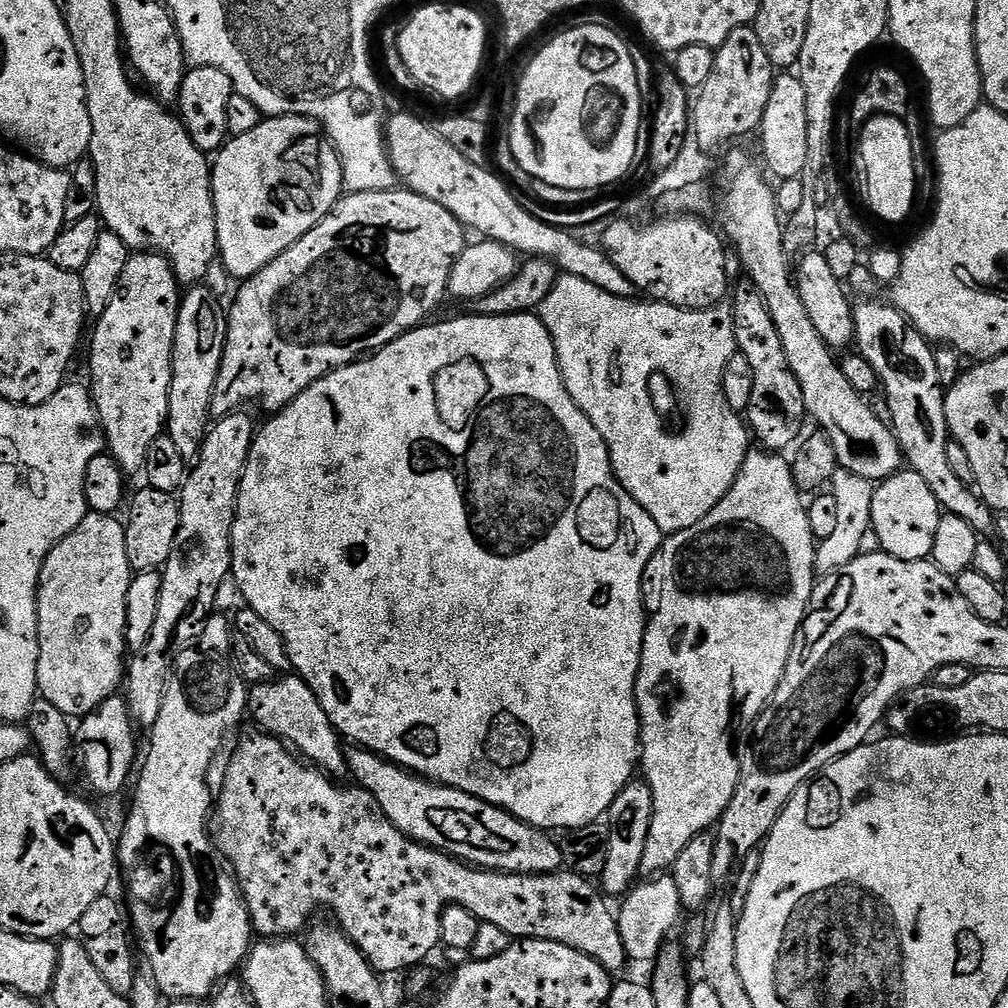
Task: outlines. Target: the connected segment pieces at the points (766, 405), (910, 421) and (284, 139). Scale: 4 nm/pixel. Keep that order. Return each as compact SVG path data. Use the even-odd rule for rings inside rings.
M747 278L741 280L737 288L735 285L736 301L731 301L730 307L736 327L736 351L750 362L750 370L754 370L754 394L750 394L746 424L751 435L755 439L757 436L767 451L780 454L785 451L783 448L792 443L795 445L801 439L800 431L806 421L802 386L798 386L798 378L794 378L794 370L790 370L790 362L786 362L782 338L778 338L774 318L770 318L770 310L758 286Z
M858 302L853 312L855 347L858 355L874 366L882 392L884 388L890 427L896 433L896 441L904 452L907 467L922 474L926 486L930 486L934 498L938 498L941 509L947 515L964 519L968 525L974 526L977 534L995 533L996 516L992 508L980 499L969 484L954 475L946 459L946 446L950 439L948 411L944 409L946 390L940 385L933 345L911 325L911 321L905 319L903 313L889 303Z
M270 116L250 134L233 136L215 153L212 197L218 226L218 256L233 278L247 278L278 258L314 226L332 215L345 191L340 155L316 121L308 116Z

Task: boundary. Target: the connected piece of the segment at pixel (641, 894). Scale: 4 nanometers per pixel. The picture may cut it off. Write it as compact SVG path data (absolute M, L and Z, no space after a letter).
M661 874L651 882L637 883L623 897L622 903L624 905L618 908L616 921L622 934L622 946L626 946L629 961L637 960L640 964L646 963L647 960L648 963L655 961L682 915L678 886L674 886L674 878L671 874Z

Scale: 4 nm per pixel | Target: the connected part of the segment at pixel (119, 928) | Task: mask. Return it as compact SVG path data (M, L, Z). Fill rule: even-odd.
M112 894L100 896L86 910L86 914L82 914L78 925L78 939L82 946L86 946L90 962L94 962L98 974L102 974L102 979L108 983L110 990L114 990L114 994L131 997L138 971L138 956L134 951L134 932L130 927L130 916L125 905L121 901L119 904Z

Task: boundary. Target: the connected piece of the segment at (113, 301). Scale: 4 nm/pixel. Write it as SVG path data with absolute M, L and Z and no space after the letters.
M154 252L132 254L126 262L126 270L122 270L118 290L114 298L110 298L110 306L106 306L106 314L95 321L92 353L88 356L88 368L92 371L92 401L96 403L96 415L104 430L107 451L126 474L143 473L150 442L162 435L168 422L172 351L181 295L181 285L165 256L158 256Z

